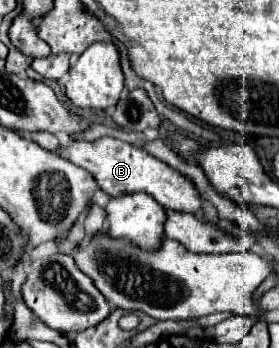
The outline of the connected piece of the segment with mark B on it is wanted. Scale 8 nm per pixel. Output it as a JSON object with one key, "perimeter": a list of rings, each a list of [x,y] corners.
{"perimeter":[[[102,137],[102,139],[96,139],[96,141],[70,141],[66,145],[60,145],[60,149],[54,151],[56,155],[60,155],[62,159],[68,159],[70,163],[90,171],[94,175],[94,179],[98,181],[100,189],[106,191],[110,197],[122,197],[126,193],[148,193],[150,197],[154,197],[164,209],[174,209],[178,207],[178,211],[202,211],[202,203],[200,203],[200,197],[198,197],[198,191],[196,187],[192,185],[190,179],[186,179],[184,175],[180,175],[176,169],[168,167],[166,163],[162,163],[160,159],[152,157],[150,153],[146,153],[142,147],[134,147],[130,143],[124,143],[120,139],[112,139],[112,137]]]}

